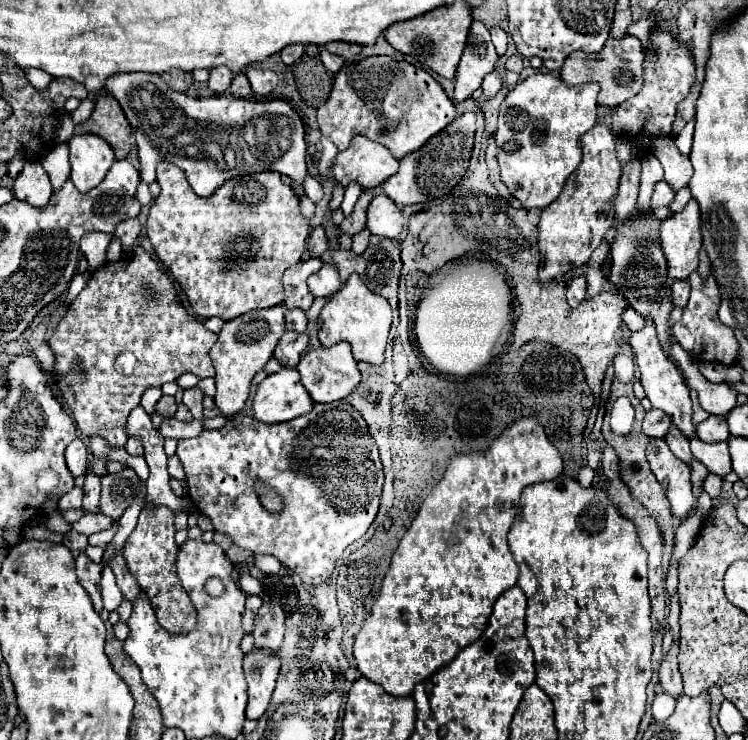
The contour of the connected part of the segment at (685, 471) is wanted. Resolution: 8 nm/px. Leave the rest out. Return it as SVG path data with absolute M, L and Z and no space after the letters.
M650 438L646 458L650 470L658 478L672 506L672 516L678 520L688 518L694 508L694 494L690 484L690 466L672 454L664 438Z

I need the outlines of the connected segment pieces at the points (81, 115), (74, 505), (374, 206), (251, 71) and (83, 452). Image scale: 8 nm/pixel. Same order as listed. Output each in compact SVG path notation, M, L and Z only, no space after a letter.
M84 100L84 102L80 104L80 108L72 112L72 118L74 118L76 124L80 124L80 122L84 122L90 114L92 114L92 100Z
M72 488L58 502L58 510L80 510L82 508L82 488Z
M378 192L368 206L366 228L370 230L370 234L376 234L376 236L398 238L398 234L402 232L400 208L386 194Z
M248 66L244 70L244 74L248 76L250 80L250 86L252 86L252 92L258 94L258 96L268 96L274 88L276 88L276 74L272 70L262 70L262 68L254 68L254 66Z
M76 438L74 442L68 444L66 448L66 464L68 464L68 470L74 478L82 476L88 468L88 450L86 450L86 444L84 440Z

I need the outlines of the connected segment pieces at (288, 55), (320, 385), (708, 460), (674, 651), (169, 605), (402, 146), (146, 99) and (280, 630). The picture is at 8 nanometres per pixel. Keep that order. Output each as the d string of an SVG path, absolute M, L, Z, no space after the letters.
M290 44L290 46L286 46L286 48L280 52L282 62L284 62L286 66L292 66L302 54L304 54L304 46L302 46L302 44Z
M340 342L332 348L316 348L316 350L310 350L302 356L300 364L298 364L298 372L302 376L302 386L306 388L306 392L312 396L314 402L324 402L324 404L332 404L336 400L344 400L348 394L352 394L362 376L360 376L360 370L356 366L356 360L352 358L350 354L350 346L348 342Z
M692 438L690 440L690 448L692 454L698 462L702 462L712 474L718 476L726 476L728 472L732 472L732 464L730 464L730 454L728 454L728 444L726 442L702 442L700 438Z
M678 638L672 640L672 646L668 648L666 656L662 658L660 670L658 670L660 684L662 684L664 692L674 696L674 698L678 698L682 694L682 676L678 672L678 650L680 650L678 644L680 644Z
M144 508L142 516L138 518L136 530L126 540L126 562L130 572L138 578L140 588L148 592L148 598L154 606L156 618L164 630L170 634L188 634L196 626L196 608L192 606L192 600L180 586L180 580L176 576L176 552L178 544L174 542L174 512L168 508Z
M370 56L342 66L336 74L330 98L318 108L318 126L338 150L346 150L354 136L364 134L386 146L398 160L418 150L454 118L454 102L426 70L390 56Z
M130 72L130 74L114 74L106 80L104 86L122 106L130 126L134 128L134 136L138 140L138 162L140 162L140 178L142 182L156 180L156 164L160 160L174 162L178 168L186 172L186 178L192 190L198 196L210 196L220 184L240 174L254 174L274 170L290 176L294 182L304 184L308 176L306 166L306 140L304 140L304 120L302 116L286 102L286 100L242 100L230 94L194 98L182 92L174 92L158 74L146 72Z
M264 602L254 618L254 630L252 630L254 646L278 650L284 638L284 618L286 614L280 608L280 604Z

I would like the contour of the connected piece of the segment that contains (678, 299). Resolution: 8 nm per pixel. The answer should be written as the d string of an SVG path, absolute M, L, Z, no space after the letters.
M674 280L672 284L672 302L674 306L684 306L690 296L690 284L686 280Z

